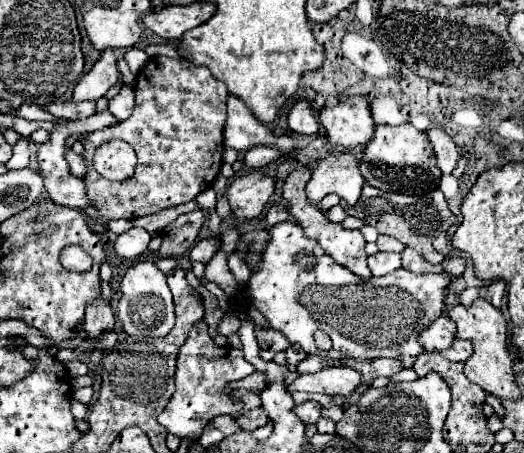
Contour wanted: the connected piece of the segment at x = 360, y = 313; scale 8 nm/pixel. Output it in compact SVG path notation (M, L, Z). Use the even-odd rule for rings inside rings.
M276 223L268 229L268 235L270 241L266 243L266 249L260 253L260 263L256 269L252 269L242 297L238 297L234 303L240 311L258 309L268 319L272 329L284 333L284 337L290 343L298 343L306 353L320 353L320 349L314 343L314 331L322 329L332 339L332 349L326 353L326 357L330 359L392 357L404 361L404 367L414 365L416 357L424 351L418 343L420 329L426 329L444 311L444 289L450 283L450 277L446 273L414 275L406 269L398 269L384 277L370 277L368 281L364 281L346 267L332 261L332 257L328 257L316 241L304 235L304 227L300 227L298 223ZM298 253L312 255L316 261L314 267L300 267L296 263Z

